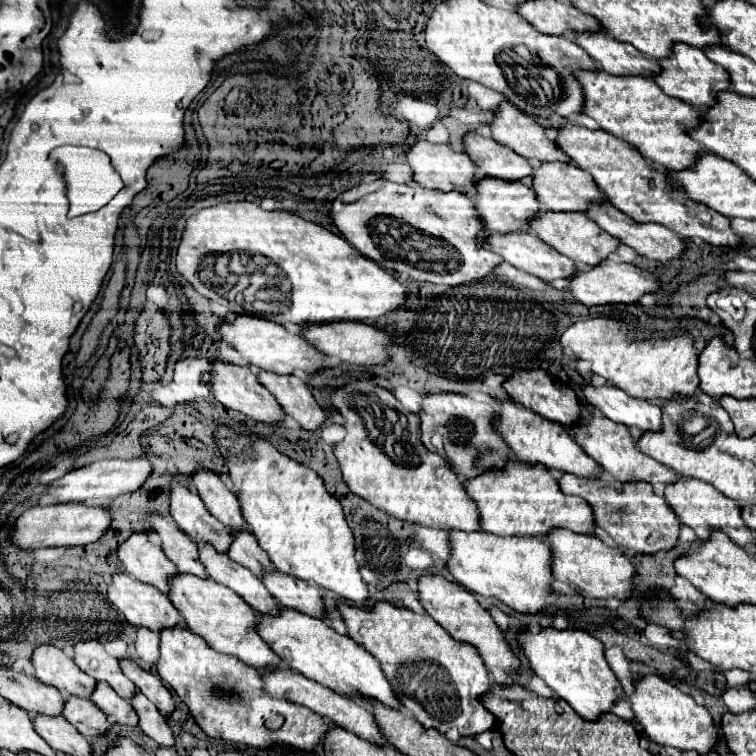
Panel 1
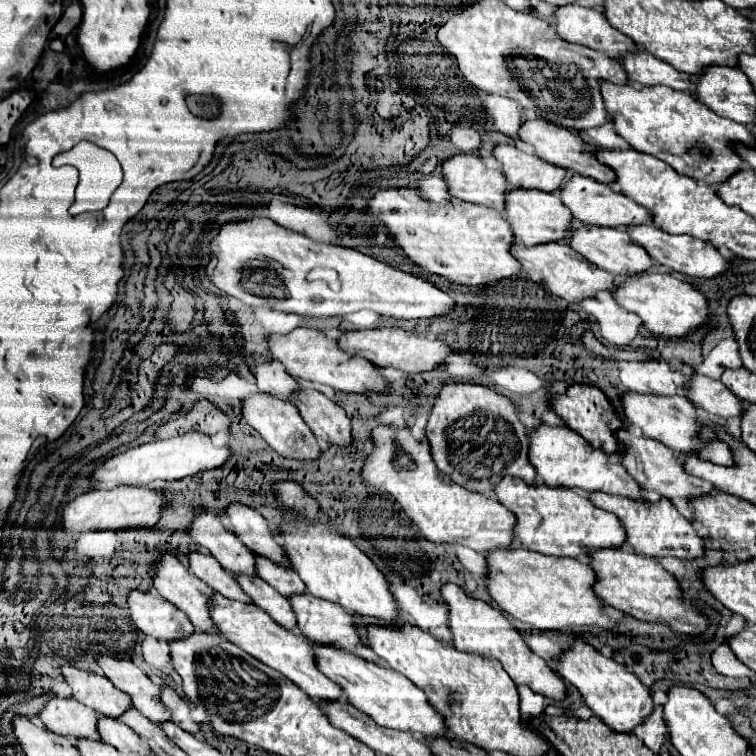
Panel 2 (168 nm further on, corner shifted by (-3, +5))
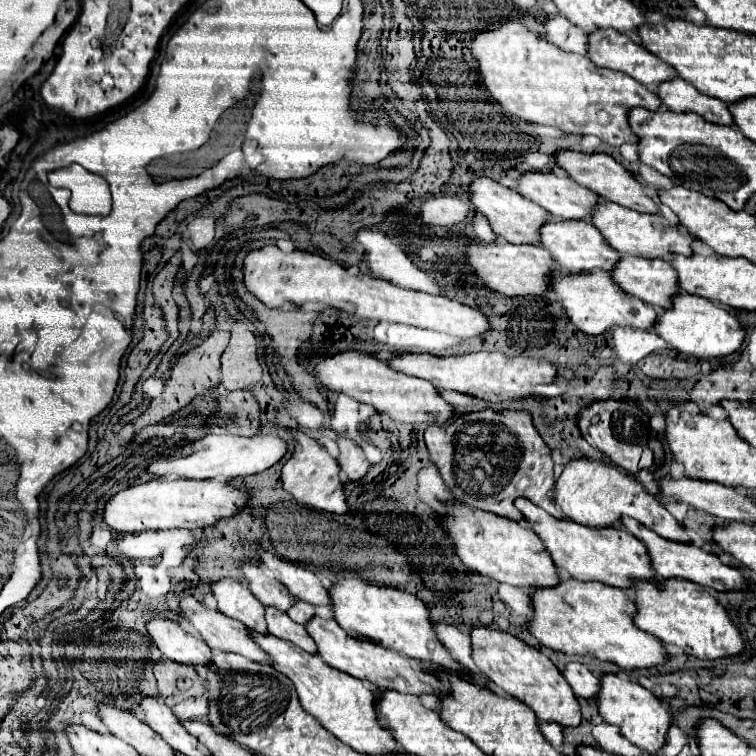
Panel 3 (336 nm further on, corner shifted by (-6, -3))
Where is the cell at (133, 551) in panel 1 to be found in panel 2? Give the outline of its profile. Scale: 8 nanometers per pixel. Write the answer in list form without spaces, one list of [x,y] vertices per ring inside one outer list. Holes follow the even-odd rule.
[[[163,554],[161,560],[153,566],[155,572],[155,580],[153,580],[153,588],[173,606],[177,606],[179,610],[183,610],[187,614],[187,618],[193,622],[197,632],[217,632],[217,626],[213,624],[211,616],[209,616],[209,608],[211,608],[211,598],[213,598],[213,588],[209,588],[205,582],[201,582],[181,560],[177,560],[173,554]]]

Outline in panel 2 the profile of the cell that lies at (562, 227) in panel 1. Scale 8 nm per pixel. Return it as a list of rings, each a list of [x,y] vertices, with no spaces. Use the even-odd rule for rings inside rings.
[[[579,226],[577,234],[573,234],[573,242],[569,242],[569,246],[573,250],[577,250],[591,264],[599,266],[601,270],[611,272],[613,276],[621,276],[621,278],[643,274],[643,272],[647,272],[647,270],[651,270],[655,266],[655,262],[643,250],[643,246],[633,242],[625,230],[597,230],[595,226],[593,228]]]

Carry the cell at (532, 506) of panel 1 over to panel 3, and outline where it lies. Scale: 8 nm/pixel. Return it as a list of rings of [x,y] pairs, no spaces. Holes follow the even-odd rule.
[[[516,498],[514,506],[522,512],[530,528],[540,536],[546,550],[552,554],[556,568],[564,572],[566,576],[572,576],[584,582],[596,580],[596,582],[604,582],[616,588],[630,588],[632,580],[654,578],[654,570],[650,566],[646,546],[636,536],[626,532],[622,526],[588,528],[574,520],[552,518],[546,510],[540,510],[536,504],[528,502],[526,498]]]

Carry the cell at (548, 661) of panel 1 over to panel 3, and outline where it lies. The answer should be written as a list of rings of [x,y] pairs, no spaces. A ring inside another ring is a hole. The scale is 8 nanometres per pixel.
[[[604,674],[598,690],[598,712],[604,722],[618,726],[620,734],[632,744],[644,748],[648,754],[660,752],[670,726],[670,712],[664,710],[662,702],[644,686],[624,678],[620,680],[616,674]]]

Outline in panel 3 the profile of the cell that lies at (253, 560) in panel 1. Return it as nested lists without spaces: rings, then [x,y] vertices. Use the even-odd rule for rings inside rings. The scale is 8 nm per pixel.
[[[296,598],[292,604],[292,610],[288,610],[288,616],[298,624],[306,624],[308,618],[314,616],[314,606],[308,602],[300,602],[300,598]]]

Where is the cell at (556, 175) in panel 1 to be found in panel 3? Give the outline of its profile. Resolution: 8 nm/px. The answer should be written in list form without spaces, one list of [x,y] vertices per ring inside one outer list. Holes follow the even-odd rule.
[[[600,200],[600,206],[596,206],[596,214],[592,216],[592,224],[604,234],[608,246],[612,246],[618,252],[644,258],[668,258],[668,254],[672,252],[688,256],[692,252],[690,250],[692,236],[688,236],[688,232],[680,224],[676,224],[674,218],[670,220],[668,214],[672,212],[666,206],[662,206],[662,210],[656,214],[640,214],[636,210],[628,210],[618,204]]]

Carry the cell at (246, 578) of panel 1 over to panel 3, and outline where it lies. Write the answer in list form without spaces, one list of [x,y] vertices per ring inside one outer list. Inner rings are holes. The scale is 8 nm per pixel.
[[[268,606],[266,608],[266,624],[268,624],[270,634],[274,634],[278,638],[284,638],[284,640],[288,640],[288,642],[292,642],[292,644],[316,654],[316,644],[308,636],[306,628],[296,624],[296,622],[292,622],[290,616],[284,614],[282,610],[276,610],[276,608]]]

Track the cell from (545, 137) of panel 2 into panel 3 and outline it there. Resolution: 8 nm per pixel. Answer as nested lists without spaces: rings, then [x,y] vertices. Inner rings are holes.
[[[558,150],[554,154],[554,160],[562,170],[566,170],[566,174],[572,180],[576,180],[584,188],[600,194],[600,198],[604,198],[608,202],[616,202],[616,204],[632,208],[632,210],[638,210],[638,212],[650,212],[650,214],[658,212],[658,206],[652,200],[652,196],[648,196],[642,190],[642,186],[634,180],[634,176],[620,162],[616,162],[612,156],[608,156],[608,154],[582,154],[582,152],[574,152],[574,150]]]

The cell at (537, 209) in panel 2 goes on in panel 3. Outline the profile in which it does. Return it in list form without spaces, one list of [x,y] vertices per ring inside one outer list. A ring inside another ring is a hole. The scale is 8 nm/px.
[[[548,220],[540,226],[540,246],[552,252],[554,262],[566,272],[592,272],[604,270],[610,272],[618,260],[618,252],[612,250],[602,238],[600,230],[590,220],[572,220],[572,222],[556,222]]]

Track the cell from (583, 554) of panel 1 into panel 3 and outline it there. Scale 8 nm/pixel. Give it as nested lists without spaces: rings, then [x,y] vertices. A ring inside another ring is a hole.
[[[660,578],[660,590],[656,590],[654,582],[640,582],[640,586],[632,586],[632,590],[636,602],[634,624],[640,630],[666,644],[678,646],[696,658],[716,660],[742,652],[744,642],[738,628],[730,622],[726,610],[716,602],[716,598],[702,586],[682,578]]]

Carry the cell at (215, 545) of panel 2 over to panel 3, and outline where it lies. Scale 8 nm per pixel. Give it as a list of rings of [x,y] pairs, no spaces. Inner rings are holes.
[[[244,562],[242,564],[242,574],[248,580],[250,592],[264,604],[264,606],[276,606],[278,610],[288,610],[292,604],[292,596],[284,586],[274,578],[272,572],[268,572],[264,566]]]

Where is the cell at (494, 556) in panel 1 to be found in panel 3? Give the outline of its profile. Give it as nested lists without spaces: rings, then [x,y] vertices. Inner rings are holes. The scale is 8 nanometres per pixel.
[[[562,576],[560,586],[552,586],[552,590],[532,590],[530,602],[532,602],[532,616],[528,618],[528,632],[546,648],[552,648],[568,656],[594,654],[598,660],[614,662],[624,670],[652,668],[664,664],[666,660],[666,652],[660,646],[660,640],[656,640],[652,634],[642,632],[632,624],[632,616],[636,608],[632,598],[626,594],[626,590],[604,586],[600,582],[576,582],[574,578]]]

